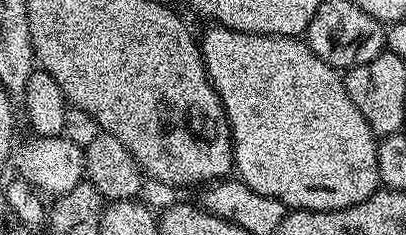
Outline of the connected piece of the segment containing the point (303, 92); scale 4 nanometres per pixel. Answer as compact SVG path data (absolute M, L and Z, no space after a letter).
M215 24L209 25L207 28L209 30L204 35L201 33L198 38L200 55L204 58L204 67L208 78L212 81L212 87L218 92L228 117L228 129L232 131L232 160L239 181L245 182L249 188L262 196L270 196L274 200L278 200L289 211L341 210L350 208L354 204L362 204L362 200L366 200L376 193L380 186L378 152L376 151L378 136L372 131L370 124L366 124L366 116L362 116L362 112L358 112L358 108L354 108L354 100L350 100L350 96L346 92L341 71L318 60L318 56L314 56L307 41L301 40L299 37L278 38L274 34L247 34Z

